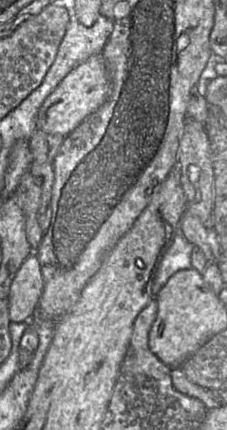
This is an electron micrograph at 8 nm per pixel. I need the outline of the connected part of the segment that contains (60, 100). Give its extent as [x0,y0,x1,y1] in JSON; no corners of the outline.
[36,53,110,136]

